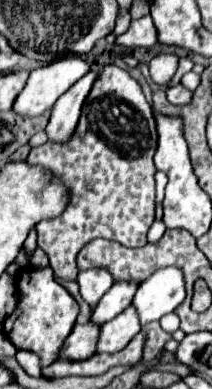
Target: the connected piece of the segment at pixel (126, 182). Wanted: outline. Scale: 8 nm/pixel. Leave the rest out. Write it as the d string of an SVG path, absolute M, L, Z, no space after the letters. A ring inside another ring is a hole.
M106 64L102 66L84 106L82 116L72 140L60 152L60 144L46 142L38 148L32 148L28 154L28 164L42 166L54 178L64 182L68 188L68 204L64 212L56 218L38 222L38 246L48 254L50 266L54 274L62 280L76 280L76 254L84 244L94 238L108 238L116 240L122 246L138 248L146 244L148 228L154 222L154 174L156 166L152 162L158 146L158 132L156 132L156 118L152 106L146 102L138 82L120 66Z

